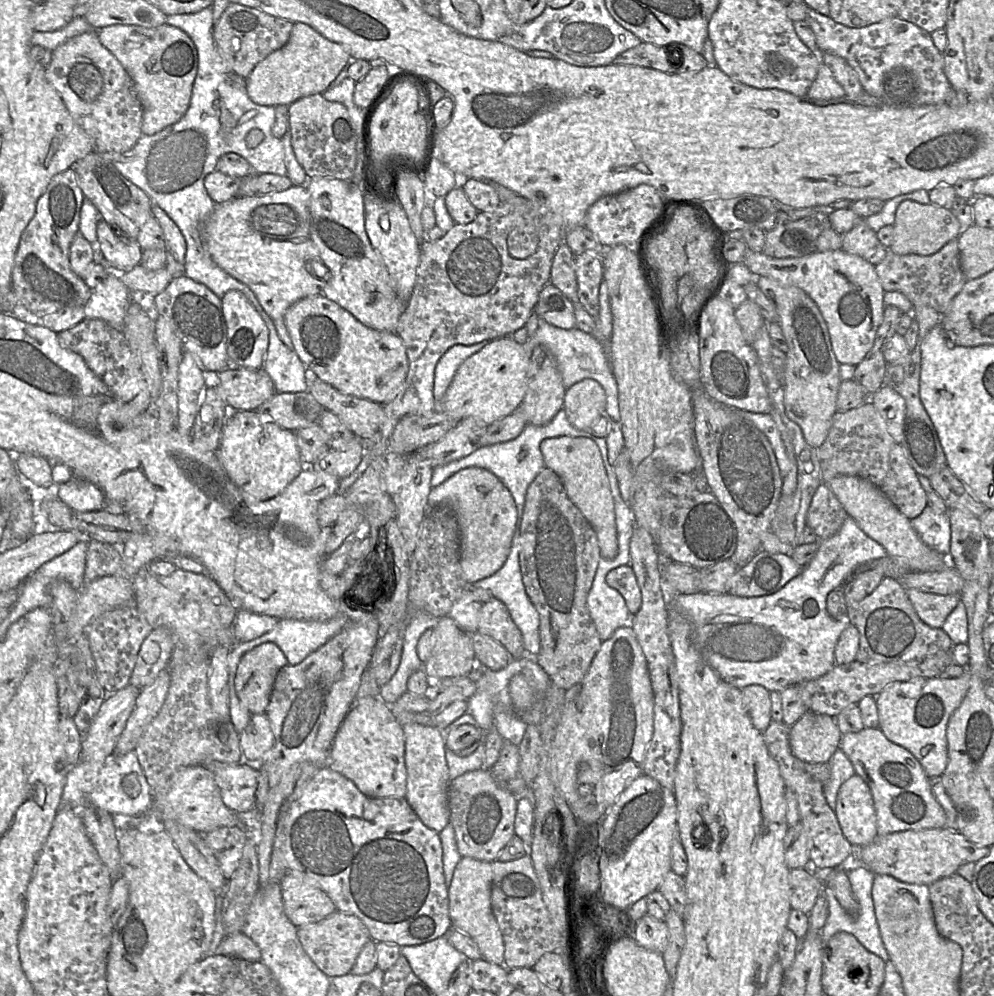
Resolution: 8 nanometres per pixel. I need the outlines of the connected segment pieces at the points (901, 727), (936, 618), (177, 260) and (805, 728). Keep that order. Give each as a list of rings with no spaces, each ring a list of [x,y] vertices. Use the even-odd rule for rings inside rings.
[[[966,671],[958,678],[915,678],[893,682],[876,696],[879,729],[891,742],[909,751],[927,777],[941,776],[948,763],[946,728],[948,720],[961,704],[970,686]]]
[[[914,588],[906,589],[906,593],[919,618],[932,628],[941,628],[960,601],[957,594],[939,595]]]
[[[157,205],[151,208],[153,217],[162,228],[165,239],[166,266],[172,279],[185,275],[186,242],[177,225]]]
[[[807,711],[789,730],[792,753],[809,763],[827,763],[839,748],[841,738],[834,717],[813,711]]]

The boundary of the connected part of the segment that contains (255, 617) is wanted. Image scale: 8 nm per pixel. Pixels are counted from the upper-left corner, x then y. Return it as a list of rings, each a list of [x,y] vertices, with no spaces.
[[[240,607],[237,609],[238,612],[231,627],[236,643],[255,639],[271,631],[279,621],[269,615],[257,614]]]

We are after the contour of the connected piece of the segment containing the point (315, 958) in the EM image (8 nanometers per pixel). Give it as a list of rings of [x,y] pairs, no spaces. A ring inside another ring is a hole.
[[[335,911],[328,917],[298,928],[301,945],[316,966],[328,977],[351,972],[364,945],[372,940],[364,923],[356,916]]]

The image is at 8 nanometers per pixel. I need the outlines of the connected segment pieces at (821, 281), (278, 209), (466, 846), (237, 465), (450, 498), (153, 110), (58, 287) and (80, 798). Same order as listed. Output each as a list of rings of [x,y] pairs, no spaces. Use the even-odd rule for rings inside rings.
[[[747,248],[743,263],[756,275],[776,280],[782,285],[796,286],[802,289],[815,302],[827,325],[832,350],[839,364],[856,367],[872,348],[878,327],[883,321],[885,307],[884,290],[875,271],[875,265],[861,256],[845,252],[843,249],[815,251],[802,257],[775,258],[764,252],[755,252]]]
[[[306,185],[301,186],[292,186],[289,189],[267,194],[267,195],[255,195],[250,197],[235,197],[230,201],[216,205],[213,213],[210,215],[204,227],[202,229],[202,244],[208,254],[210,255],[212,261],[220,267],[222,270],[227,272],[229,275],[247,285],[254,295],[256,296],[259,304],[266,314],[272,319],[284,318],[284,314],[287,309],[297,302],[300,299],[305,297],[314,296],[322,294],[322,288],[326,283],[316,280],[307,270],[308,261],[318,258],[318,250],[311,239],[310,236],[310,214],[309,214],[309,203],[310,203],[310,194]]]
[[[488,769],[466,772],[452,779],[448,788],[449,823],[452,825],[461,857],[470,857],[480,861],[493,862],[500,851],[514,836],[514,822],[517,812],[518,797],[501,788],[493,779]]]
[[[228,410],[228,417],[224,422],[222,428],[222,436],[220,439],[220,446],[218,449],[218,459],[223,466],[224,470],[232,480],[232,482],[238,487],[240,492],[246,497],[250,498],[254,501],[265,501],[271,499],[278,494],[280,494],[287,486],[300,474],[300,472],[304,469],[304,463],[301,460],[299,449],[297,446],[296,435],[294,431],[285,429],[277,425],[270,418],[261,415],[257,410],[252,411],[235,411],[234,414],[230,415],[230,411]]]
[[[483,468],[462,469],[437,487],[432,487],[428,496],[428,509],[442,505],[447,505],[453,511],[459,525],[460,565],[467,584],[474,584],[500,570],[510,553],[517,522],[517,507],[514,499],[501,480]]]
[[[169,24],[155,28],[112,25],[96,31],[100,43],[116,58],[134,83],[143,107],[143,135],[154,135],[178,122],[190,105],[198,69],[197,49],[191,38]]]
[[[72,168],[56,174],[37,200],[35,215],[21,235],[12,271],[12,290],[18,303],[39,317],[65,308],[85,306],[92,294],[84,280],[72,271],[69,262],[70,245],[79,234],[80,211],[84,199]]]
[[[135,751],[124,755],[112,754],[103,763],[80,761],[69,770],[62,793],[62,806],[75,811],[94,805],[111,815],[142,816],[150,811],[151,804],[150,786]]]

